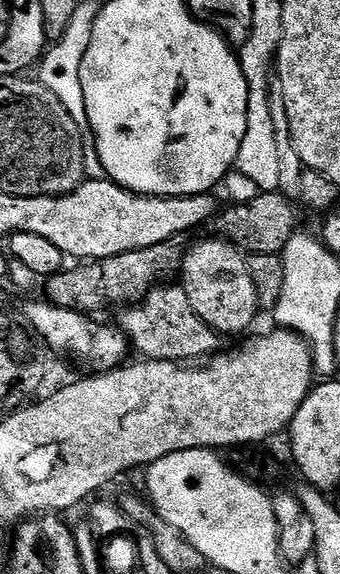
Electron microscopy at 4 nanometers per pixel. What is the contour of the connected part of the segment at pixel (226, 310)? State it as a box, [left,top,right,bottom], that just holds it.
[181,239,261,335]

